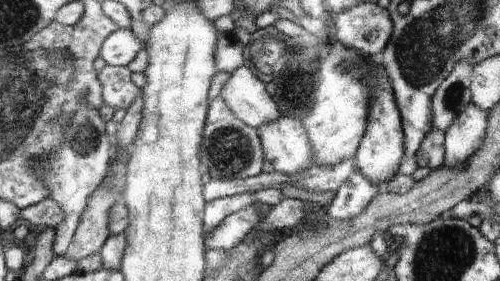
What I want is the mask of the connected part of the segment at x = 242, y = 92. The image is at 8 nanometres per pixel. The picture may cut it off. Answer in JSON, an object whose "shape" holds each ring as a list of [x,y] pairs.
{"shape":[[[252,63],[241,66],[230,75],[230,79],[222,85],[220,97],[224,97],[226,105],[230,107],[230,111],[236,115],[237,119],[252,128],[258,129],[260,125],[266,125],[266,123],[270,123],[270,121],[280,117],[280,111],[276,103],[274,103],[273,97],[266,91],[265,83],[260,81]]]}

